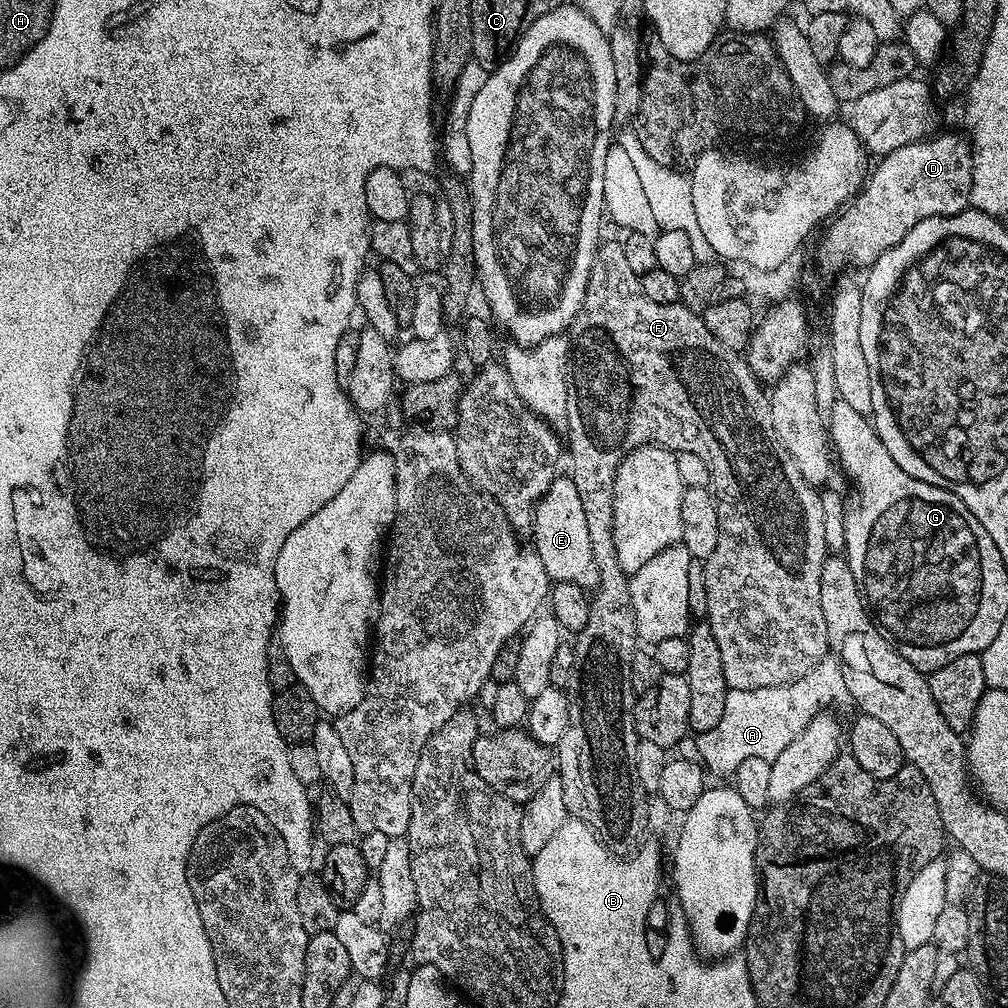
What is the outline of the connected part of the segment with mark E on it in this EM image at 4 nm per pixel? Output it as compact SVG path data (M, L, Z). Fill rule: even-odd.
M556 478L537 501L530 532L536 535L534 551L538 558L542 558L542 566L546 566L549 581L574 582L574 586L579 588L595 589L600 581L600 571L594 562L594 546L590 546L582 498L578 498L578 490L571 478Z

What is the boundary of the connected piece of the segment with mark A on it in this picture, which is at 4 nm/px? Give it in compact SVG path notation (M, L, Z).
M835 655L824 657L810 674L802 674L786 686L774 686L762 690L729 690L726 706L718 726L699 733L696 739L696 752L701 764L709 773L731 777L738 765L746 758L766 758L773 760L794 738L808 726L815 716L821 715L831 704L840 704L849 699L848 687L844 681L844 666Z

